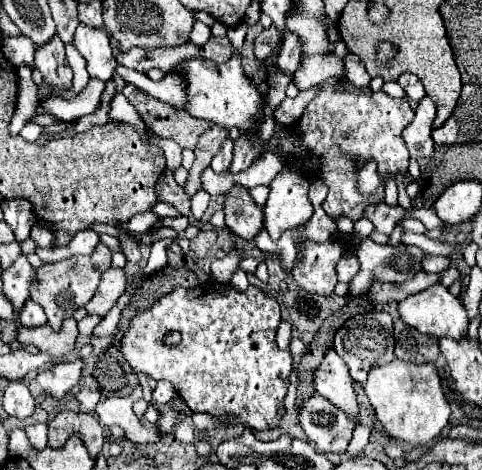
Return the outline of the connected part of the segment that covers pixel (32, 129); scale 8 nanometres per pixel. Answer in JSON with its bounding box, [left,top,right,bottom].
[19,122,41,142]

